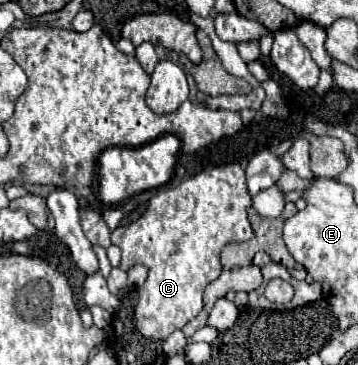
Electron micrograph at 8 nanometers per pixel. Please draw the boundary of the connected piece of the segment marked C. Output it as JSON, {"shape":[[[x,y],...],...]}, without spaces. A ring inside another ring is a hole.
{"shape":[[[224,164],[204,170],[188,180],[182,180],[178,186],[156,192],[146,212],[128,226],[118,226],[112,232],[112,244],[122,250],[120,268],[128,272],[132,266],[144,266],[148,270],[146,282],[138,288],[138,304],[134,308],[136,330],[150,340],[166,340],[174,330],[182,330],[192,318],[200,314],[204,308],[204,290],[210,282],[214,282],[220,272],[220,252],[226,244],[232,242],[248,242],[254,238],[254,230],[248,222],[248,208],[252,204],[252,196],[248,194],[244,182],[244,170],[240,164]]]}

